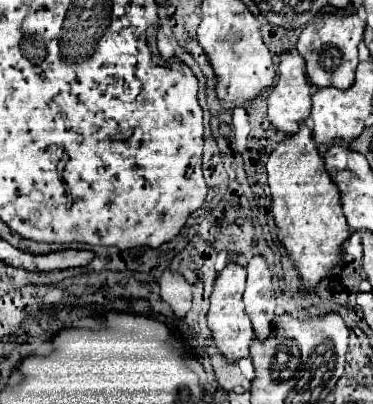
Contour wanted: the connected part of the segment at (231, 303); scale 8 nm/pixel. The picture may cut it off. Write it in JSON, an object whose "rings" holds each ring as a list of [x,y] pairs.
{"rings":[[[229,262],[219,272],[213,294],[211,294],[211,308],[207,312],[207,324],[213,332],[217,348],[221,350],[221,354],[227,356],[227,360],[239,360],[243,356],[249,356],[249,342],[253,338],[253,328],[251,328],[251,320],[243,304],[245,284],[247,284],[247,270],[235,262]]]}

